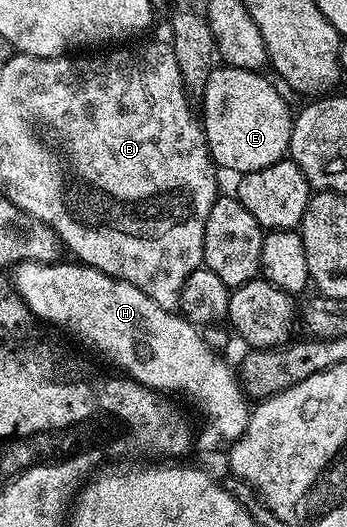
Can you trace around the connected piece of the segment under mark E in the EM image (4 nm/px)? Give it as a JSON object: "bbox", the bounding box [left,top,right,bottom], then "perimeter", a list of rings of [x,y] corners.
{"bbox":[200,66,293,175],"perimeter":[[[215,66],[206,83],[206,91],[200,102],[202,108],[202,128],[208,145],[209,157],[221,170],[243,175],[272,166],[283,160],[288,153],[290,135],[293,127],[293,110],[281,93],[264,77],[265,74],[253,69]]]}

